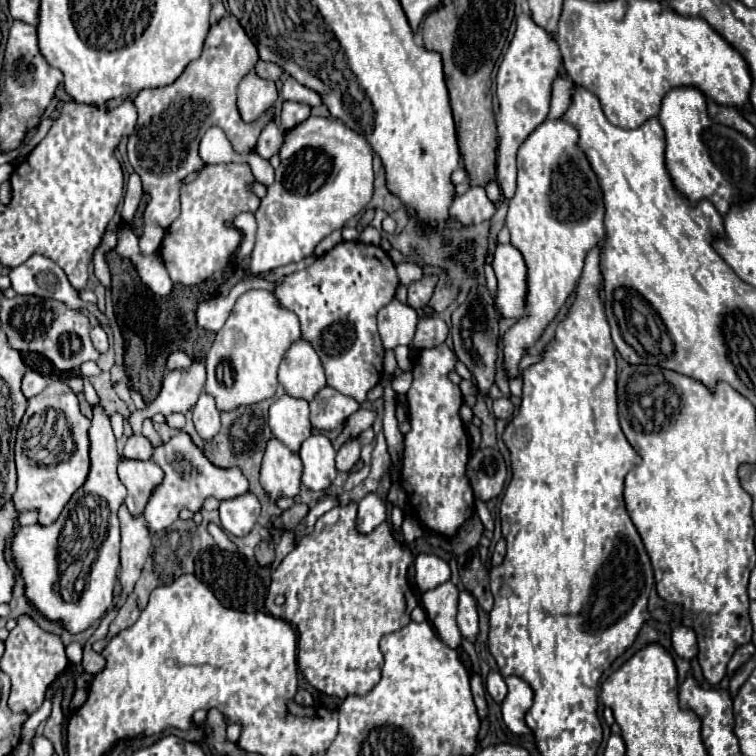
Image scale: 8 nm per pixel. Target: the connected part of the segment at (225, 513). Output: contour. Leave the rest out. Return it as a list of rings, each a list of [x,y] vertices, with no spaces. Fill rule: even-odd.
[[[245,492],[241,496],[223,500],[219,506],[221,526],[233,536],[245,536],[253,528],[259,510],[259,500],[253,492]]]

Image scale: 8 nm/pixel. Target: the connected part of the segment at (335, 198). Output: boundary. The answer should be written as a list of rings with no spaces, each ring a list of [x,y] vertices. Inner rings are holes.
[[[309,116],[301,124],[283,132],[283,146],[279,150],[279,166],[275,168],[275,182],[267,186],[267,196],[255,212],[257,218],[257,240],[251,252],[251,274],[263,274],[285,264],[297,262],[313,254],[317,242],[337,228],[343,228],[357,212],[361,212],[373,196],[373,152],[369,142],[349,130],[343,122]]]

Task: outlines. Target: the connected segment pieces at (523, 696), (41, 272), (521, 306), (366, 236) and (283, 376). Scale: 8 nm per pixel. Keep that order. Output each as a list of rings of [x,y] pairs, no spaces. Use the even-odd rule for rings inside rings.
[[[507,676],[505,682],[509,688],[509,694],[501,704],[503,722],[513,734],[527,734],[529,728],[525,724],[525,712],[531,706],[531,698],[533,698],[531,688],[527,686],[527,682],[523,682],[517,676]]]
[[[33,254],[23,264],[11,268],[9,272],[13,290],[17,294],[35,294],[41,298],[55,298],[67,302],[67,306],[83,310],[85,302],[79,300],[75,288],[67,282],[63,270],[49,258]]]
[[[499,244],[493,270],[497,276],[497,306],[505,318],[521,318],[527,308],[527,266],[513,244]]]
[[[367,226],[363,232],[361,232],[361,238],[359,238],[361,242],[365,242],[365,244],[375,244],[375,246],[379,246],[379,240],[381,240],[381,232],[379,230],[375,230],[373,226]]]
[[[305,338],[295,340],[279,366],[279,382],[285,392],[297,398],[311,400],[325,386],[323,364]]]

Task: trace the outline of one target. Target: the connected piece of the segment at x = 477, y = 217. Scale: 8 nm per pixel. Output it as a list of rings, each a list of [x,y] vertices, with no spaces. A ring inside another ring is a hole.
[[[483,186],[469,188],[451,204],[451,216],[463,222],[463,226],[475,226],[483,220],[489,220],[495,214],[495,210],[497,206],[487,198]]]

